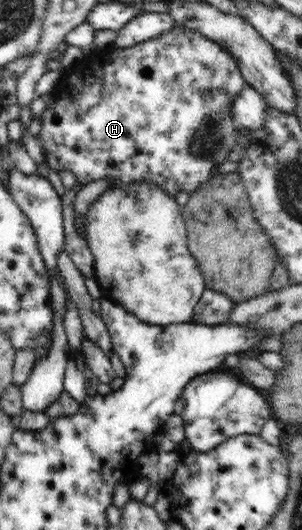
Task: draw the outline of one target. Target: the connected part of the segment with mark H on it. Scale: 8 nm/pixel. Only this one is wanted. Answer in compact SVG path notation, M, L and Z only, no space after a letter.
M175 23L168 32L160 34L158 38L150 38L150 40L128 48L111 46L108 51L110 51L109 55L96 54L85 60L78 59L60 75L58 82L56 82L54 91L52 91L54 98L43 114L40 115L41 131L38 134L42 140L42 143L39 144L42 144L41 148L45 150L44 156L48 168L59 174L60 170L70 170L82 186L96 179L110 179L109 188L121 187L126 183L150 181L156 183L160 189L173 197L181 190L192 194L202 183L216 175L212 174L212 168L228 161L228 155L238 145L239 131L238 128L234 128L230 106L232 106L231 102L240 94L240 91L248 87L249 84L236 66L236 61L226 51L224 45L220 45L179 23Z

